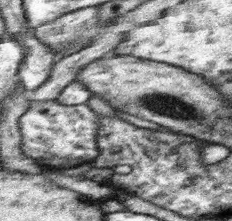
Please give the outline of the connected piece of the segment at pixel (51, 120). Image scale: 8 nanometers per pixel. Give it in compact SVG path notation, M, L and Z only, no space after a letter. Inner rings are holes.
M57 100L30 101L30 108L21 117L24 154L51 171L76 168L93 161L100 154L97 133L98 116L87 103L67 106Z

